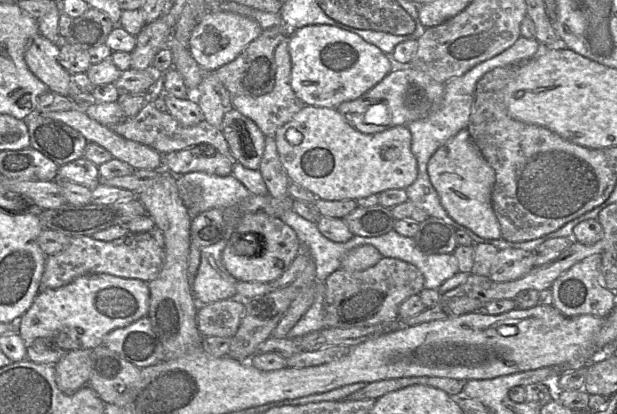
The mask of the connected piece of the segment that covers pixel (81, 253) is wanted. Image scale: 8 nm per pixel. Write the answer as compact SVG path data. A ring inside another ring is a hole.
M156 227L145 232L128 232L112 241L99 241L91 236L70 237L60 252L46 257L41 289L60 288L79 276L106 273L123 278L149 282L160 272L164 262L164 243Z

